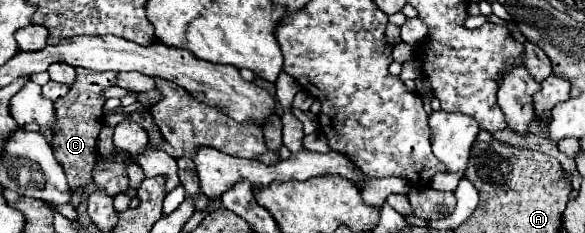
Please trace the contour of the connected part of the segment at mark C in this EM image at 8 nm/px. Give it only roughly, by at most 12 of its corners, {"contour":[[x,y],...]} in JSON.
{"contour":[[76,69],[54,103],[52,149],[72,193],[92,183],[100,93],[114,71]]}

